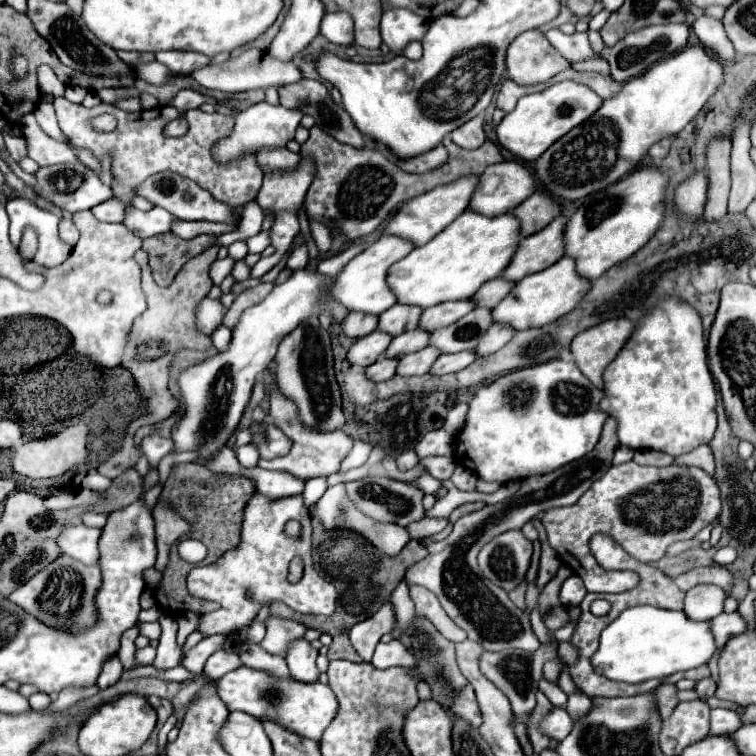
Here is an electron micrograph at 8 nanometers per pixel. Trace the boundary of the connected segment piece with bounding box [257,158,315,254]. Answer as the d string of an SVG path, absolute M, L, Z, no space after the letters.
M301 158L299 170L283 172L283 174L271 174L271 176L263 178L263 186L257 194L257 202L263 210L271 210L273 216L275 216L269 234L271 234L271 246L281 250L281 254L285 254L289 250L295 234L299 234L299 216L297 216L297 212L303 206L303 198L305 198L305 192L307 192L311 180L313 180L313 174L315 174L313 162Z

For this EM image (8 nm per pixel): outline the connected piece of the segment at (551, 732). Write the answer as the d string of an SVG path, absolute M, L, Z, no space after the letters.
M551 708L551 712L539 724L541 734L561 742L571 732L571 716L563 708Z

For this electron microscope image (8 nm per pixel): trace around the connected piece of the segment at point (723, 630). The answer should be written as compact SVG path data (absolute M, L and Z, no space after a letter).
M723 612L711 620L711 632L713 632L717 648L723 648L729 638L745 632L745 622L739 616L739 612L731 612L731 614Z

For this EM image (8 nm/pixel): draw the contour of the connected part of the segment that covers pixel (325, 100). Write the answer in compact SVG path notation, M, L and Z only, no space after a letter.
M299 80L295 84L287 84L287 86L281 86L279 88L279 98L281 98L281 106L285 108L295 108L295 110L301 110L303 114L309 114L315 118L317 126L321 130L325 130L327 134L331 134L335 140L343 142L343 144L349 144L349 146L355 146L355 148L363 148L365 146L365 138L363 134L357 130L357 126L353 124L351 116L343 110L343 106L335 104L333 98L329 96L327 88L319 82L319 80Z

